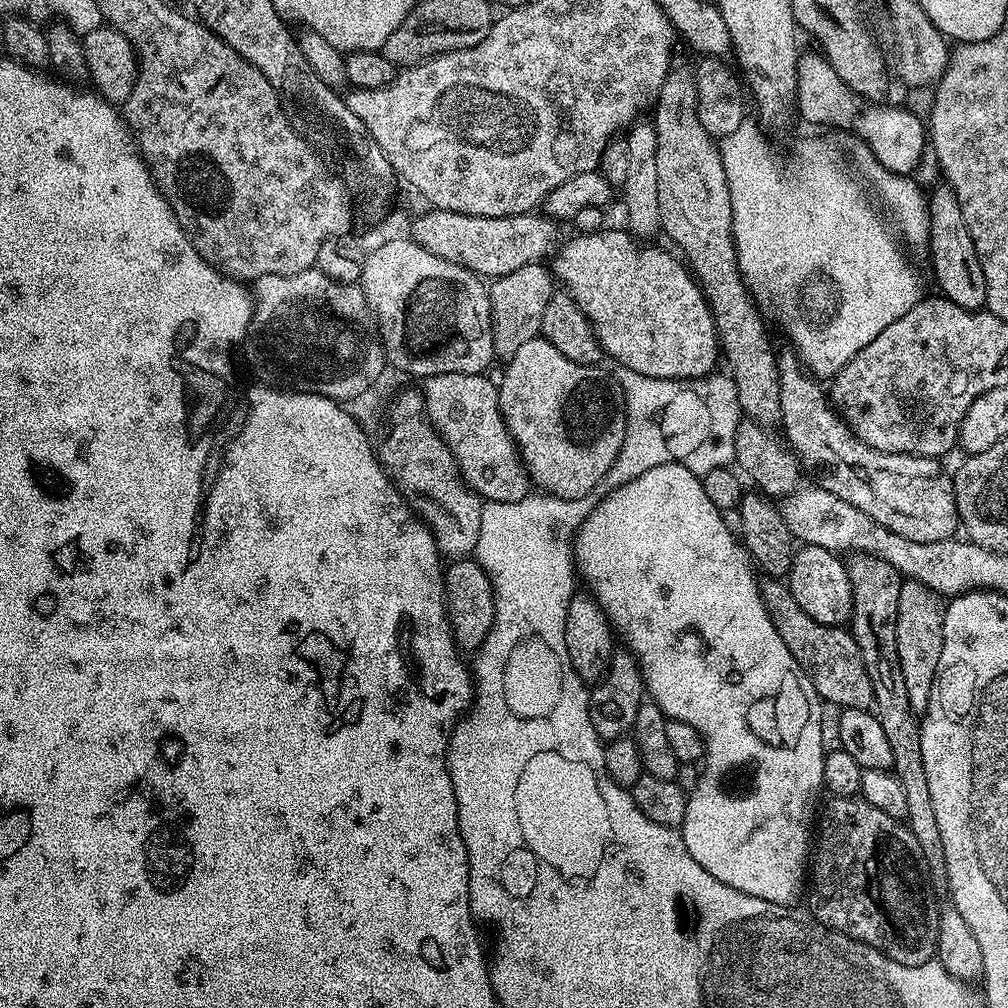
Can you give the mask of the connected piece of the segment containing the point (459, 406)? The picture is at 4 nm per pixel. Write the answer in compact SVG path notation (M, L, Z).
M438 374L427 377L425 388L422 388L424 408L428 411L428 421L436 427L436 433L444 439L446 446L460 468L460 475L465 484L485 501L518 502L529 495L530 481L528 472L520 463L520 453L516 451L516 443L504 425L500 409L500 390L495 383L488 381L487 375L481 374Z

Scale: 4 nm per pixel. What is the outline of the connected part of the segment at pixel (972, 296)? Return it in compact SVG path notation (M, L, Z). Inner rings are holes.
M940 182L933 192L927 193L928 201L928 246L927 255L932 255L932 272L936 275L936 284L945 300L954 302L963 308L980 310L987 305L986 278L982 274L982 262L978 262L978 250L974 250L974 238L966 230L966 218L962 218L962 206L958 206L958 194L946 182Z

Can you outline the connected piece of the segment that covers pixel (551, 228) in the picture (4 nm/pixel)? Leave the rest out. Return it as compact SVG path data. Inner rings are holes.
M428 210L425 216L413 222L410 236L430 250L430 254L438 254L438 258L461 264L481 278L495 278L514 274L514 270L522 270L522 266L543 261L543 256L547 257L553 249L552 239L556 236L557 225L547 215L536 215L540 214L486 218Z

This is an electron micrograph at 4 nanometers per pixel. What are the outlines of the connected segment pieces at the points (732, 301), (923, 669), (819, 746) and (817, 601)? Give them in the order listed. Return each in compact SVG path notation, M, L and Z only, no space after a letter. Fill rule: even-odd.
M674 70L662 86L662 90L654 105L654 123L656 126L656 161L658 162L658 214L660 215L660 227L663 235L668 235L678 247L684 251L683 259L686 261L687 267L690 269L693 277L700 285L700 291L704 293L708 301L708 309L712 311L712 317L716 323L716 338L718 341L719 351L728 359L727 371L732 377L734 386L738 390L738 402L740 403L741 413L747 419L753 420L755 424L760 424L766 429L771 429L780 424L782 418L782 394L780 393L780 360L776 352L772 349L772 340L768 337L769 325L766 323L765 317L759 308L756 307L756 301L752 295L748 293L748 288L744 285L744 279L740 277L740 267L736 264L736 247L734 246L734 238L732 237L732 203L730 202L730 186L726 182L726 170L722 166L722 158L717 141L710 135L706 134L706 130L702 127L702 122L698 122L698 110L696 109L696 81L691 75L688 76L684 72Z
M905 579L898 594L898 662L902 666L902 678L906 678L906 696L917 714L923 714L930 702L930 690L938 670L938 658L942 658L942 630L944 609L940 593L918 580Z
M663 464L662 466L654 466L650 470L646 470L646 474L638 474L638 478L634 478L609 491L609 496L599 501L596 509L587 516L577 529L574 537L574 567L578 573L579 579L586 587L587 595L595 600L596 605L604 611L608 616L608 622L612 626L613 633L617 637L624 639L623 647L631 652L636 659L636 664L640 668L640 677L644 679L644 686L647 695L650 697L651 703L657 704L665 717L669 720L677 720L678 722L686 722L689 726L694 726L694 730L698 730L698 734L702 734L704 739L704 758L700 770L700 781L695 790L688 793L688 805L686 806L686 818L682 825L682 835L686 842L686 850L690 850L690 858L694 858L694 862L698 862L698 866L702 866L702 870L706 870L706 874L714 874L714 878L718 878L718 882L726 882L726 886L734 886L734 890L738 890L742 894L750 894L754 898L762 898L766 902L774 902L783 908L790 908L799 905L802 897L806 892L806 865L810 860L810 841L814 836L814 812L812 816L812 807L816 804L820 792L824 788L824 779L822 778L822 766L824 765L824 754L826 745L824 745L824 708L825 705L820 699L820 695L812 686L812 681L808 675L802 670L802 666L798 666L798 662L794 658L794 654L790 654L790 650L786 650L786 642L782 642L782 638L778 635L778 630L774 630L774 622L770 622L770 614L766 610L766 606L760 597L760 585L758 583L757 573L754 571L753 561L750 559L748 551L744 549L743 543L738 539L737 533L728 529L728 524L724 521L725 513L714 506L714 502L710 502L710 498L706 498L706 490L701 477L696 476L690 470L686 470L686 466L681 464Z
M805 544L795 549L792 565L786 577L794 602L814 618L814 622L844 626L852 619L852 591L845 561L822 546Z

